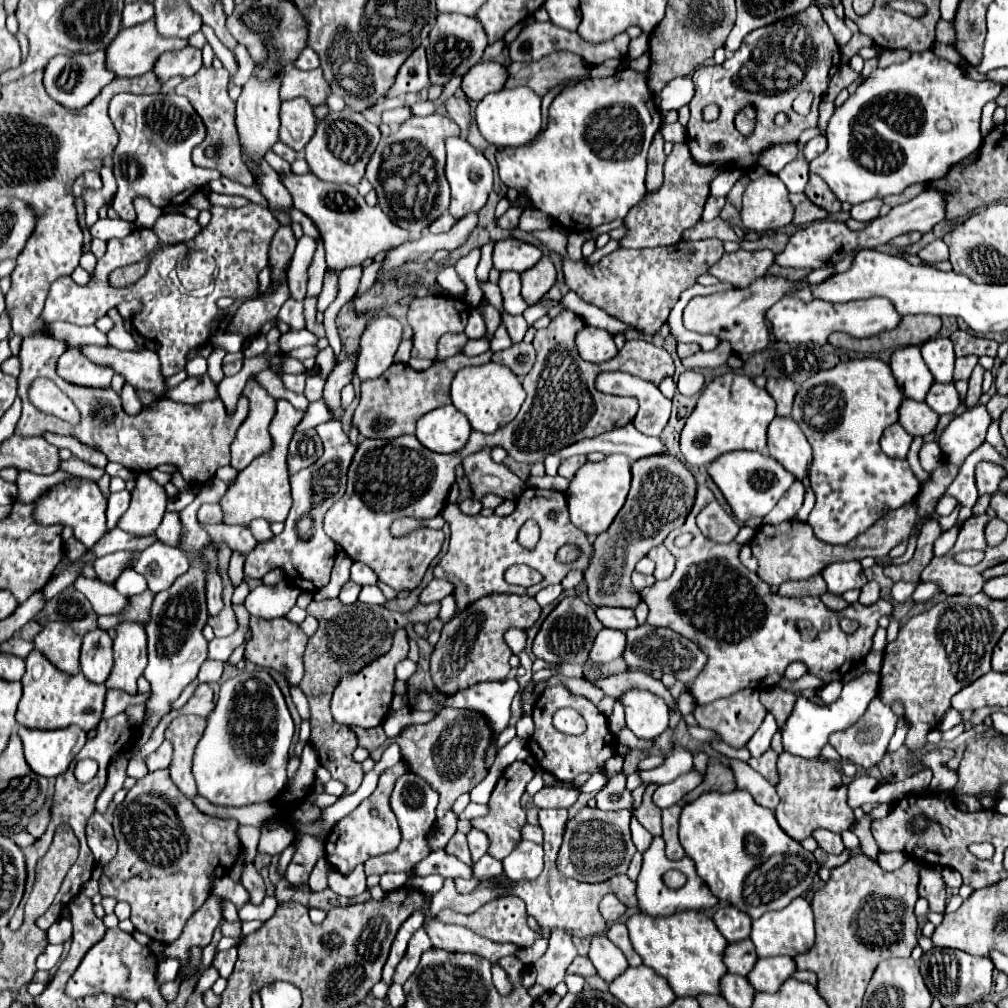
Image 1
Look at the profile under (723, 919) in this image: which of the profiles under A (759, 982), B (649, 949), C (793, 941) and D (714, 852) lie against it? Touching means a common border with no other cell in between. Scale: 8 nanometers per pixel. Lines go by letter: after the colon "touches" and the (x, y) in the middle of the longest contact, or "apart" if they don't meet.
A: apart
B: touches (720, 931)
C: touches (750, 929)
D: touches (741, 911)

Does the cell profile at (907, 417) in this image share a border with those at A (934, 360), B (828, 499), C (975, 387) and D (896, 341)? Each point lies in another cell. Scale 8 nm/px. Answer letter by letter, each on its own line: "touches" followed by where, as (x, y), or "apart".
A: apart
B: touches (898, 410)
C: apart
D: apart

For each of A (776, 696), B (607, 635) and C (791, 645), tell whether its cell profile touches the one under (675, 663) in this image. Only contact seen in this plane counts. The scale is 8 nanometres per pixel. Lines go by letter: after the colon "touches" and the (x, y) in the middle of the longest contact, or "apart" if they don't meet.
A: apart
B: touches (625, 644)
C: touches (687, 639)

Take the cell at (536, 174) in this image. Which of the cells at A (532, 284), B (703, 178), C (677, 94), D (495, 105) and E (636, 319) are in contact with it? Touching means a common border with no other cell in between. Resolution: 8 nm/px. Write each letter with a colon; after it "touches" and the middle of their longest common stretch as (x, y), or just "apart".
A: apart
B: touches (635, 205)
C: touches (656, 103)
D: touches (516, 146)
E: touches (564, 229)

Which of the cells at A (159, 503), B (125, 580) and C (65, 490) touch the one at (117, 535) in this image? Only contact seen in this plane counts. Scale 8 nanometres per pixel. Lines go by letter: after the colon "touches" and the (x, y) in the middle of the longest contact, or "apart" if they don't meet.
A: touches (133, 534)
B: apart
C: touches (97, 540)

